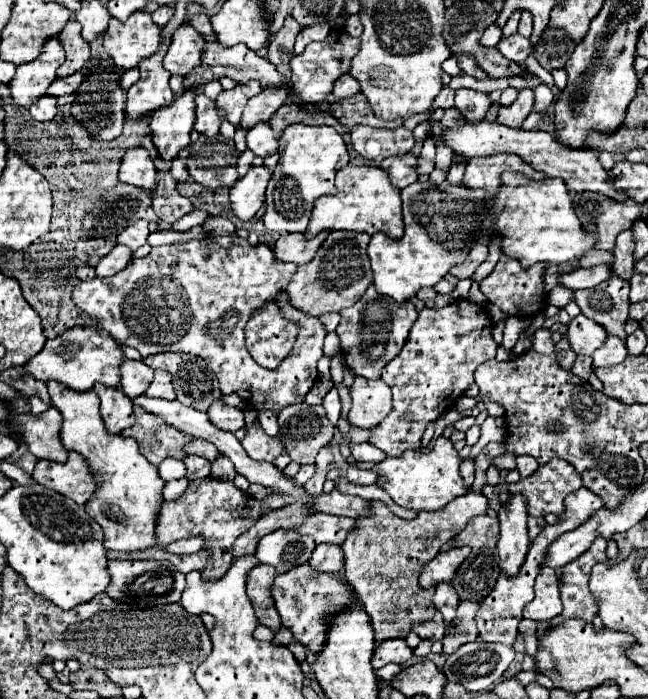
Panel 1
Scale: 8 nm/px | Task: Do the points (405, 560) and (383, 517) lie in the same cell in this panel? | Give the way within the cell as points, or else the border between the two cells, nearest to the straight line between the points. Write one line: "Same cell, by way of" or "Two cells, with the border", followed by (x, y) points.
Same cell, by way of (395, 538)

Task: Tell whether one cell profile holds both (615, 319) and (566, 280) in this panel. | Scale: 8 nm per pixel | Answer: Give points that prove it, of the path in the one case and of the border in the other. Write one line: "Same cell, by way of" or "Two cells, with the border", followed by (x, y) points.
Two cells, with the border (575, 292), (580, 289), (595, 287), (596, 285), (599, 285), (600, 283), (606, 281), (606, 279), (609, 279), (613, 274)

